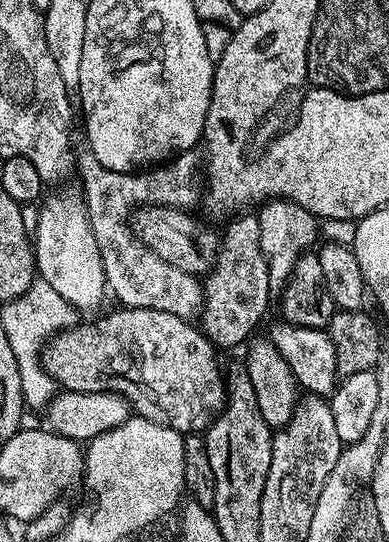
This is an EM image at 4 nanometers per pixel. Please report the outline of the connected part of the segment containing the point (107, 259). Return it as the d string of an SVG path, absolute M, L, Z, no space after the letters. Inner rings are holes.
M84 152L79 161L79 177L83 180L81 192L87 202L87 214L97 235L97 247L105 271L107 289L116 297L120 306L128 309L169 311L169 315L195 319L203 307L203 287L194 273L174 269L152 249L147 249L135 237L129 218L136 209L145 205L166 205L190 210L195 192L200 192L201 157L198 152L180 153L162 167L134 173L114 173L105 168L90 153ZM199 181L199 185L198 185Z

